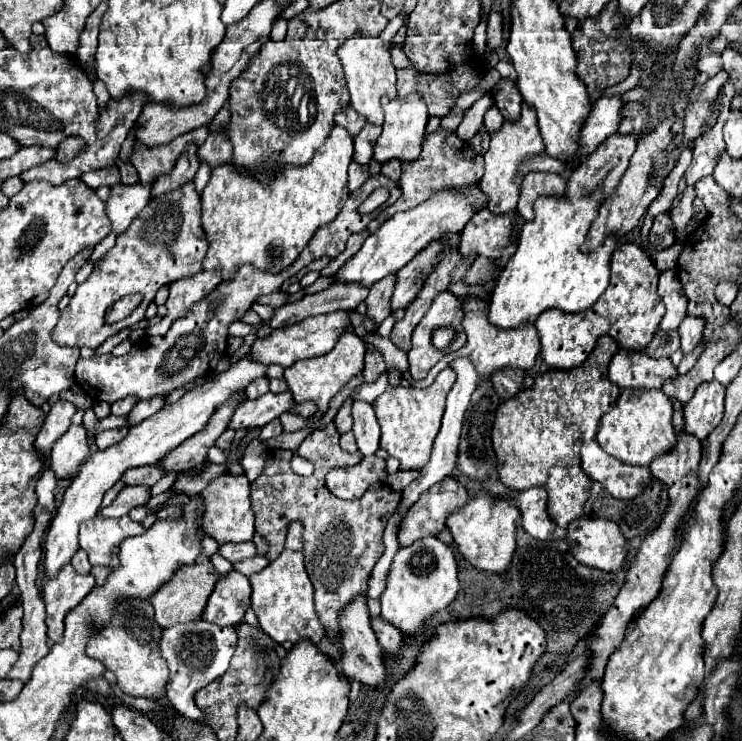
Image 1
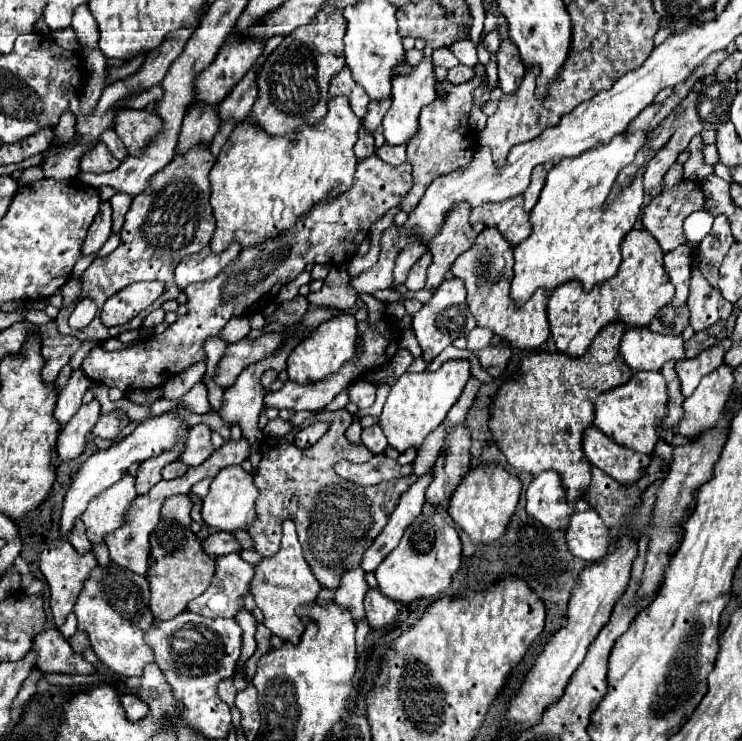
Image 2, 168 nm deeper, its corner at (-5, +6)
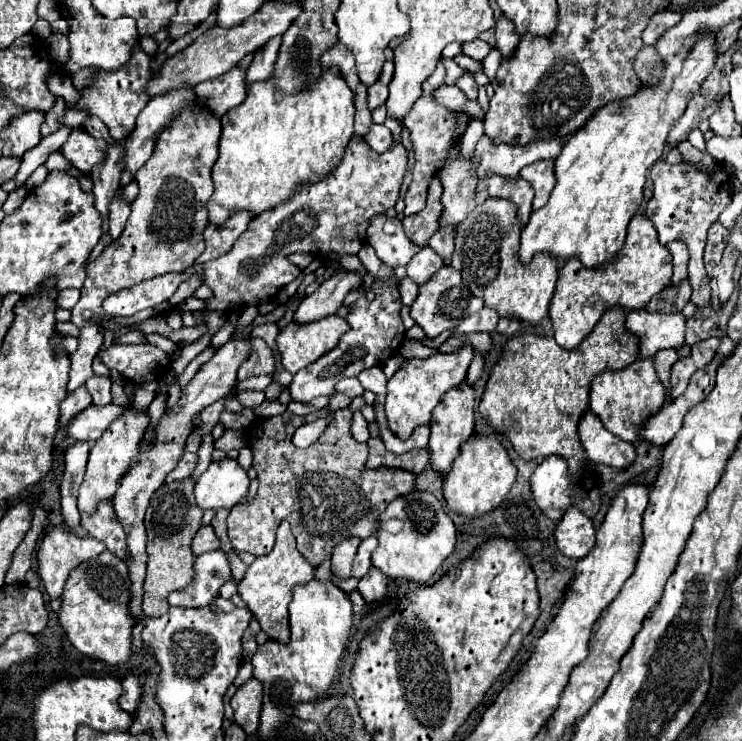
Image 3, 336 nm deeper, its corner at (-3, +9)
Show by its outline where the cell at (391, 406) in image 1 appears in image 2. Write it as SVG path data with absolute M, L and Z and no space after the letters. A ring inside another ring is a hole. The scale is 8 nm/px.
M468 359L446 361L436 371L404 373L402 377L398 377L398 381L390 389L384 411L380 415L380 427L382 427L390 447L394 447L400 453L406 451L408 447L420 447L424 437L446 419L450 407L458 401L468 379L470 379L470 361Z

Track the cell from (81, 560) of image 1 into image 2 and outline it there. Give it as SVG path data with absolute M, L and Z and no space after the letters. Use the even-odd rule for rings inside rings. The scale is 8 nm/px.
M80 519L76 521L76 525L74 525L74 529L72 529L68 541L70 541L70 545L72 545L78 553L88 553L88 551L92 549L92 543L88 541L88 537L86 537L86 529L84 529L84 523L82 523Z

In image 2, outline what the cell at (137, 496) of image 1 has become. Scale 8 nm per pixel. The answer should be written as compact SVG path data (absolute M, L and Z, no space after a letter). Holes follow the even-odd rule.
M182 441L182 445L178 445L178 449L168 449L166 453L160 453L158 457L152 457L150 461L144 461L140 463L138 467L138 475L136 475L136 491L138 495L144 495L150 491L150 487L154 487L162 475L162 467L166 467L170 461L178 459L186 449L186 441Z

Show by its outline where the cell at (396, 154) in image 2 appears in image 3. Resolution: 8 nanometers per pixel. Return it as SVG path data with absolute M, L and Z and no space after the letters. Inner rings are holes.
M372 124L372 132L368 132L366 142L370 144L370 148L372 148L372 150L376 150L376 152L380 152L380 154L382 154L382 152L390 150L390 146L392 146L394 138L392 138L392 132L390 132L386 126Z

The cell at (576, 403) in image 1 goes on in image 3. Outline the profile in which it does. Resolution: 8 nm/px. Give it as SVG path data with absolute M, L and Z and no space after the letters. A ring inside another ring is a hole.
M620 306L610 308L608 312L604 312L604 316L594 326L594 330L574 350L564 350L552 338L544 338L544 336L536 336L536 334L520 334L506 342L500 360L494 364L494 368L490 372L490 378L488 378L488 384L482 394L478 410L480 410L482 418L496 432L504 434L510 440L510 444L514 446L514 450L518 452L518 456L522 460L542 460L546 456L556 454L568 462L570 474L580 472L580 468L586 460L586 454L578 440L576 430L578 430L578 420L582 418L582 414L586 412L586 408L590 404L592 380L606 370L626 368L628 364L632 364L638 358L638 342L634 342L634 336L628 334L624 322L626 322L626 312Z

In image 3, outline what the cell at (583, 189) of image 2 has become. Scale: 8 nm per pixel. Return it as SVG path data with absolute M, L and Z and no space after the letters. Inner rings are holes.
M704 34L704 38L696 38L696 42L688 46L688 50L682 50L682 54L678 54L676 58L672 58L672 62L668 62L668 66L664 66L660 84L646 84L648 90L640 90L640 94L636 96L610 102L608 106L598 110L578 132L574 132L572 138L568 138L562 154L554 160L556 184L550 192L548 202L546 206L530 214L530 222L520 234L518 258L522 264L530 264L532 258L540 252L548 252L558 260L568 260L574 256L586 268L602 266L616 256L616 252L624 246L628 222L632 220L642 202L642 188L648 168L656 160L660 160L670 128L684 114L686 104L700 90L700 84L714 68L714 38L714 34Z

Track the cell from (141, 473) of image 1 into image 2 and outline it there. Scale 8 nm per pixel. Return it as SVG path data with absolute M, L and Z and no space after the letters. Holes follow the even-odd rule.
M172 461L162 469L162 477L164 479L178 479L186 473L186 469L188 469L188 465L184 465L182 461Z

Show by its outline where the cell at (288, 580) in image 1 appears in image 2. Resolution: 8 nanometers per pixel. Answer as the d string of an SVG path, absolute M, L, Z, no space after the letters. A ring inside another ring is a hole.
M286 519L282 523L282 545L280 545L280 551L274 557L262 559L254 569L256 569L256 573L252 577L250 593L254 595L256 605L264 613L264 625L272 631L272 635L276 635L276 637L280 637L284 641L290 641L290 643L298 643L300 635L304 631L304 623L296 615L294 609L298 605L316 601L322 585L318 585L316 577L312 575L310 567L306 565L306 559L302 555L302 547L300 547L296 531L294 531L294 521Z

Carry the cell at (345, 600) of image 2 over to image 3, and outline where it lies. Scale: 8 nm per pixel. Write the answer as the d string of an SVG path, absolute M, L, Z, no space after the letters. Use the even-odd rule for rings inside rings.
M348 538L340 542L332 554L332 572L340 580L352 578L352 566L354 566L354 556L360 540L358 538Z

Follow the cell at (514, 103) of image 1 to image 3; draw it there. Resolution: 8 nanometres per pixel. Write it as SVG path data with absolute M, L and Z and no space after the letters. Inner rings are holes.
M500 18L496 22L496 50L502 54L502 58L510 58L516 52L516 46L520 42L520 36L514 32L512 22L508 18Z

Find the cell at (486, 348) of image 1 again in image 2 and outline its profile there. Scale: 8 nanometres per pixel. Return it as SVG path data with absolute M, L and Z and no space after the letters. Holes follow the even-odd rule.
M486 227L474 241L474 245L464 251L452 265L452 275L462 277L468 289L468 307L472 315L476 317L480 327L492 329L494 335L506 339L510 347L520 351L536 351L550 335L548 317L546 317L546 301L548 293L534 293L522 309L514 309L510 305L510 277L512 277L512 245L498 233L494 227Z

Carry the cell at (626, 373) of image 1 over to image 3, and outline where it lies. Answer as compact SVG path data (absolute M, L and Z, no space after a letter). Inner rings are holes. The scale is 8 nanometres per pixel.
M632 310L626 318L626 330L638 338L640 358L654 358L656 352L684 344L682 314L650 314L646 310Z

